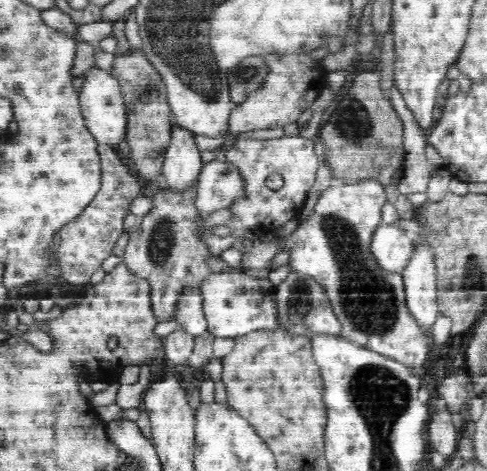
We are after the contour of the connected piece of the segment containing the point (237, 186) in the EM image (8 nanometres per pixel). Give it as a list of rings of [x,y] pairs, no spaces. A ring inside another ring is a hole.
[[[222,158],[214,159],[202,165],[201,172],[198,174],[198,189],[196,205],[201,212],[211,212],[221,208],[228,208],[239,199],[244,199],[246,188],[241,169],[234,159]]]

